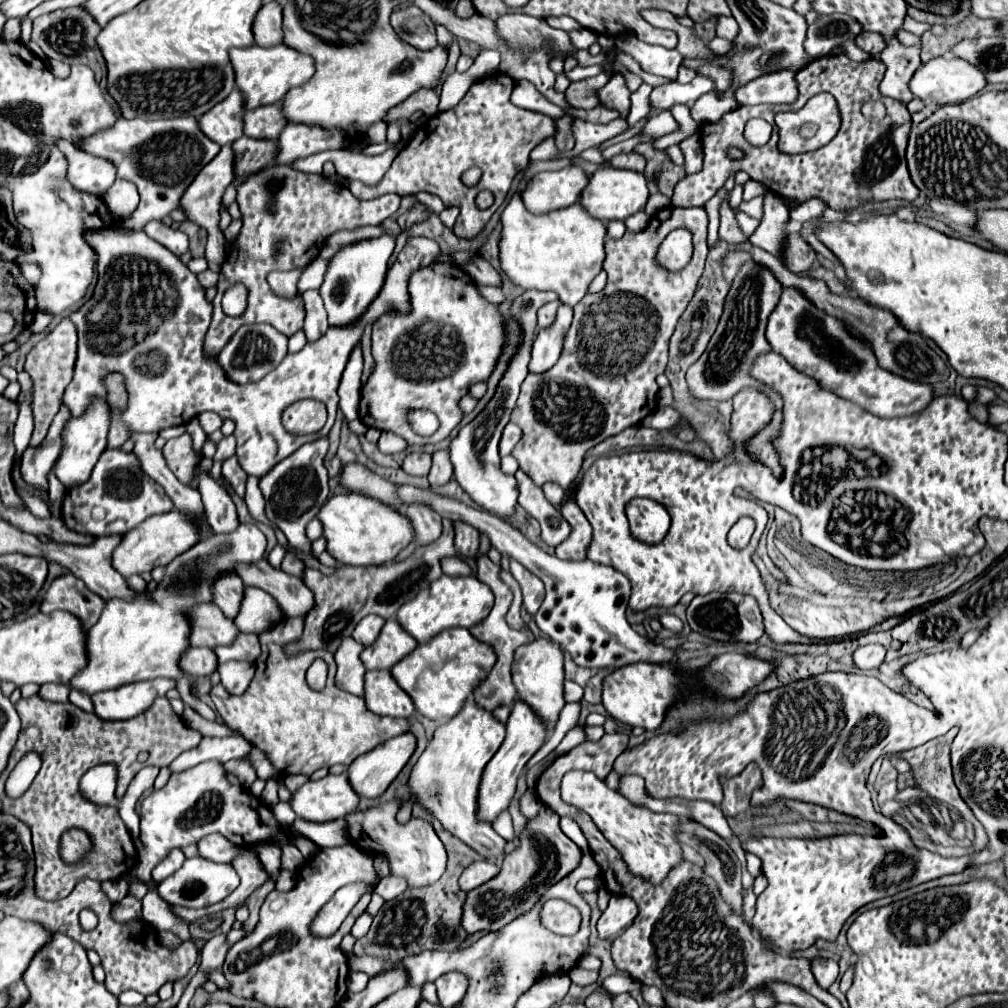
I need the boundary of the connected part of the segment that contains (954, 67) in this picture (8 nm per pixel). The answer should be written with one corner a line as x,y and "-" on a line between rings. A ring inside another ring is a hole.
939,56
939,58
929,60
915,72
915,76
909,82
913,96
921,98
923,102
933,102
939,106
957,104
967,98
973,98
975,94
979,94
985,88
985,84
987,84
987,80
985,80
983,72
979,72
979,68
975,68
973,64
969,64
957,56
951,56
951,58

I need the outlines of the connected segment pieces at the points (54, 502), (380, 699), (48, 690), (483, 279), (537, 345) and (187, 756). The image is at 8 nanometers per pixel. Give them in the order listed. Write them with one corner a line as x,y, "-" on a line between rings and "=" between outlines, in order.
52,471
51,474
48,476
49,480
49,494
50,494
50,506
49,510
51,512
52,517
61,518
61,505
63,501
63,497
65,495
65,488
59,482
55,473
=
371,670
365,676
367,708
381,716
409,718
415,712
411,696
395,682
389,670
=
45,684
39,690
39,696
45,700
53,700
53,702
67,702
71,688
63,686
63,684
=
475,258
471,264
467,264
463,268
477,284
483,284
483,286
501,286
501,276
499,272
485,260
485,258
=
561,304
553,326
539,330
539,336
531,348
531,360
529,360
531,374
543,374
557,362
557,358
561,354
563,334
571,326
571,320
573,320
573,308
567,304
=
229,736
229,738
203,738
201,744
193,750
187,750
179,754
179,758
169,764
171,772
187,770
203,760
219,760
219,762
229,762
233,758
243,758
251,752
251,744
239,736

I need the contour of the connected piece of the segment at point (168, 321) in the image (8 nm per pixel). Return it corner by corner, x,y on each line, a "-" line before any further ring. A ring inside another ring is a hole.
111,228
91,230
85,234
85,240
99,256
99,278
93,296
69,316
79,330
79,354
75,376
65,390
63,403
74,417
79,417
93,398
104,401
111,412
109,448
123,446
131,432
161,432
169,426
187,424
201,412
211,410
237,424
239,464
247,474
257,478
299,450
299,446
329,434
339,406
337,386
351,350
361,340
365,324
375,322
381,314
391,310
407,312
407,280
411,272
429,266
441,256
435,240
423,236
411,238
397,262
389,268
379,296
359,322
347,328
329,328
317,342
305,344
297,354
289,354
279,368
269,372
263,380
239,386
227,380
217,360
203,356
203,336
211,324
211,304
205,300
205,288
199,284
197,276
171,250
145,236
145,232
-
113,372
123,374
127,388
127,406
121,416
114,416
103,384
105,376
-
305,398
319,400
327,406
327,424
319,434
289,434
281,422
283,410

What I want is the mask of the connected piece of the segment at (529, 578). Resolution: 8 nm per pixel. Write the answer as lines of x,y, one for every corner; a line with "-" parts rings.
509,558
509,562
511,562
511,572
513,572
513,576
517,578
517,582
521,584
521,590
523,590
523,606
533,616
539,610
543,596
545,596
543,582
533,572
523,568
523,564
519,564
517,560

